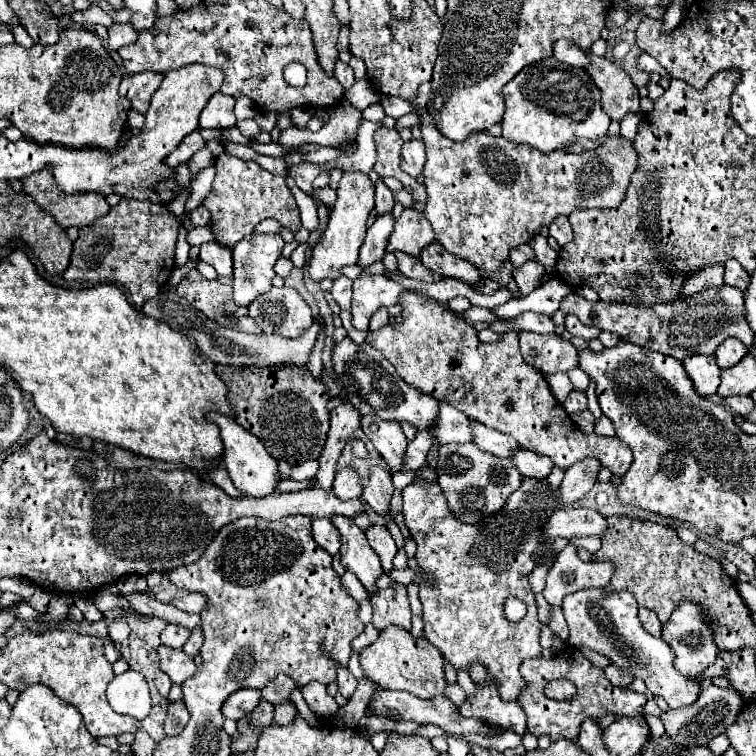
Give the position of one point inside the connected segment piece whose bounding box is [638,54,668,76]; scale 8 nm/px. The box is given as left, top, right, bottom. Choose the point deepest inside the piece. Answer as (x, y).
(647, 62)

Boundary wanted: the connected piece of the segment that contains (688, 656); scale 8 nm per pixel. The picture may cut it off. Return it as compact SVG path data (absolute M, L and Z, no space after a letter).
M682 600L676 610L672 612L670 620L662 628L662 638L670 644L670 648L676 652L676 668L680 674L686 676L700 676L710 664L714 664L718 656L718 646L714 642L714 628L710 626L706 614L702 612L702 606L694 600Z

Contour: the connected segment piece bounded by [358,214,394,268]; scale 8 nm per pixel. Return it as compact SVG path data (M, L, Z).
M384 214L384 216L376 218L376 222L366 232L366 240L364 240L364 244L360 248L360 256L358 256L358 266L368 268L370 264L382 260L382 256L386 252L386 238L392 228L394 228L392 214Z

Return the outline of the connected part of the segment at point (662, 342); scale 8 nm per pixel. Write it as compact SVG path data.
M722 286L720 290L704 290L702 294L686 296L678 302L658 304L652 308L626 306L602 300L588 302L580 294L572 292L560 302L560 310L564 314L576 314L584 326L594 324L600 330L618 334L626 342L638 344L646 350L662 352L676 360L684 360L694 354L714 354L726 338L738 338L748 348L754 340L754 334L750 334L750 328L746 326L744 296L740 290L732 290L730 286Z

